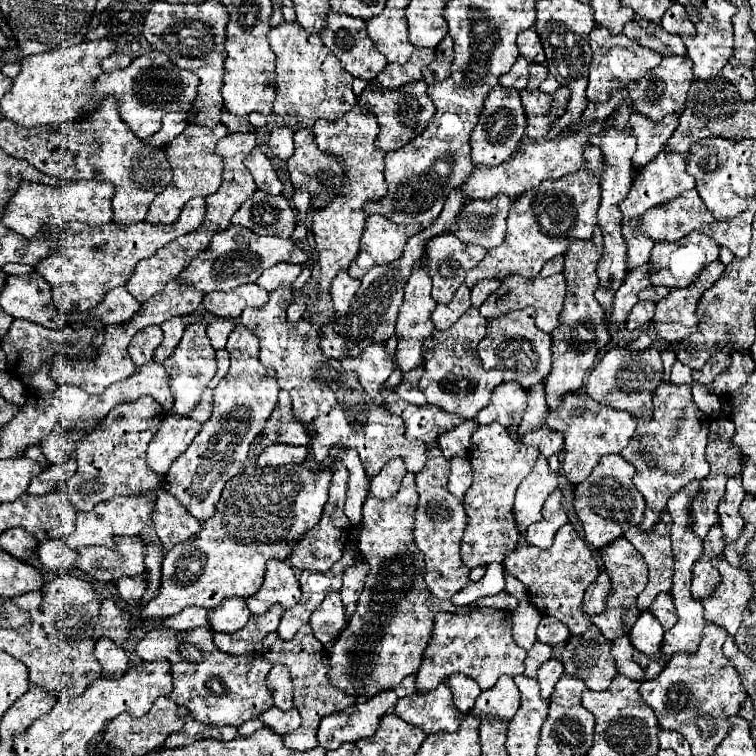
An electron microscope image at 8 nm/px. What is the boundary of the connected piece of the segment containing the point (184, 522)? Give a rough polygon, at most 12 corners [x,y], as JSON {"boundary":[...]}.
{"boundary":[[162,487],[152,523],[164,549],[194,537],[202,521],[186,515]]}

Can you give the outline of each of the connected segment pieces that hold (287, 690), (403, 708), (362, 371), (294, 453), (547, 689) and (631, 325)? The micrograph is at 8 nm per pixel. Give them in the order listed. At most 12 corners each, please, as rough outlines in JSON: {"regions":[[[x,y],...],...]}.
{"regions":[[[274,665],[268,689],[274,705],[292,709],[292,679],[284,665]],[[450,687],[398,699],[400,719],[426,733],[454,733],[462,723]],[[372,343],[354,359],[340,359],[374,399],[394,371],[386,345]],[[270,445],[258,457],[258,467],[304,463],[308,447]],[[558,659],[542,663],[538,681],[542,699],[550,699],[554,683],[564,673]],[[638,301],[628,315],[626,329],[642,327],[654,317],[652,301]]]}

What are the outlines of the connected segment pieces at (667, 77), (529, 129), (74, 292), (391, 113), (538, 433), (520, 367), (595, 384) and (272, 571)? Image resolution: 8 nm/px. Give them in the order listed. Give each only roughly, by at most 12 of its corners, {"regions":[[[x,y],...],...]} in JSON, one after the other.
{"regions":[[[664,57],[630,83],[634,111],[680,113],[692,85],[688,57]],[[520,91],[526,135],[546,137],[564,113],[554,95]],[[204,199],[172,225],[82,223],[38,261],[52,303],[88,313],[140,259],[198,229]],[[424,79],[358,97],[380,133],[374,145],[400,149],[424,131],[434,103]],[[536,427],[522,443],[538,447],[544,457],[562,451],[562,433]],[[534,307],[488,323],[478,343],[486,371],[524,389],[552,365],[552,337]],[[616,347],[588,375],[586,393],[650,421],[662,383],[656,349]],[[286,561],[266,563],[264,583],[246,599],[252,615],[294,607],[296,575]]]}

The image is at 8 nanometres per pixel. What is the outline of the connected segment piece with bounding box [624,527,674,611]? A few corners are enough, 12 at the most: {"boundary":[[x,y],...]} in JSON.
{"boundary":[[630,527],[624,537],[650,569],[638,595],[648,611],[658,593],[672,591],[670,531]]}

